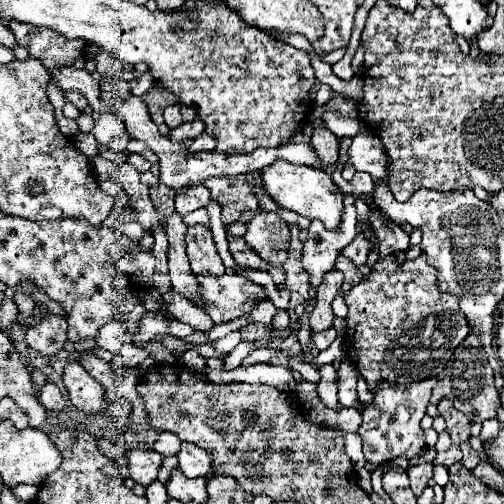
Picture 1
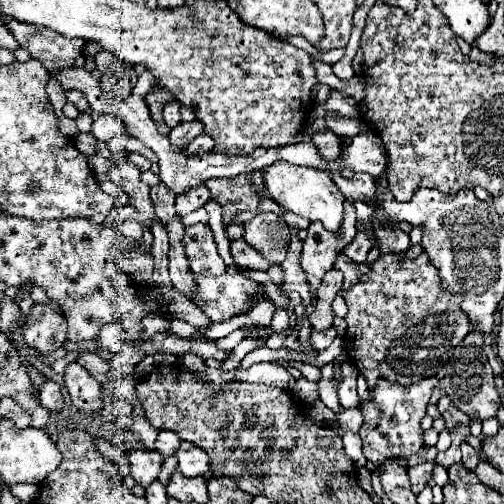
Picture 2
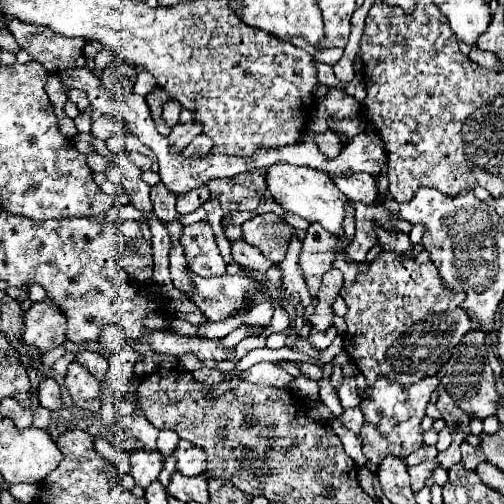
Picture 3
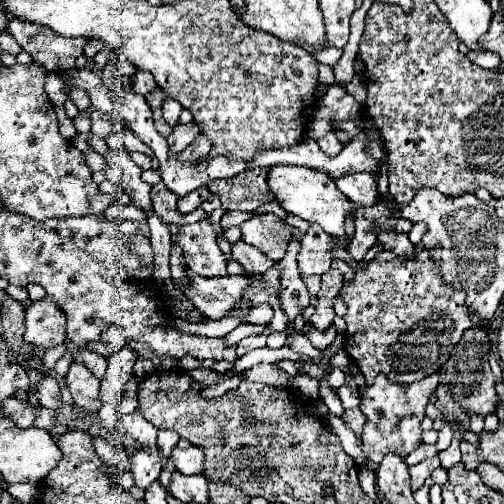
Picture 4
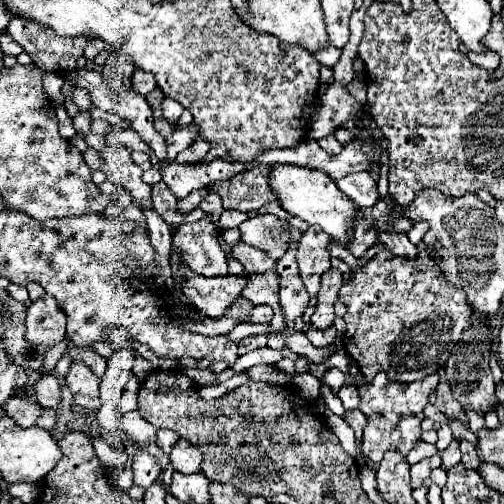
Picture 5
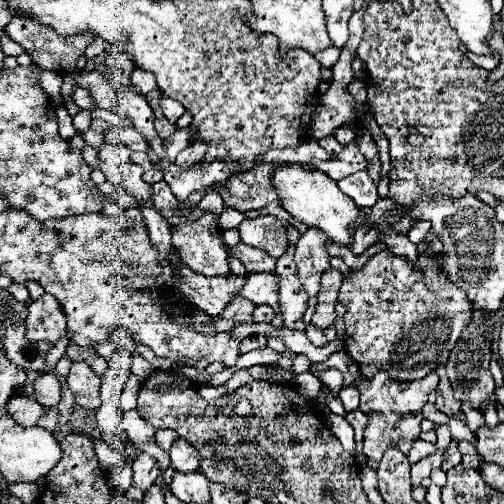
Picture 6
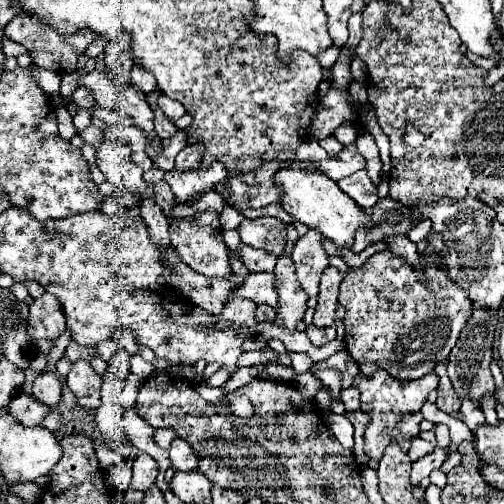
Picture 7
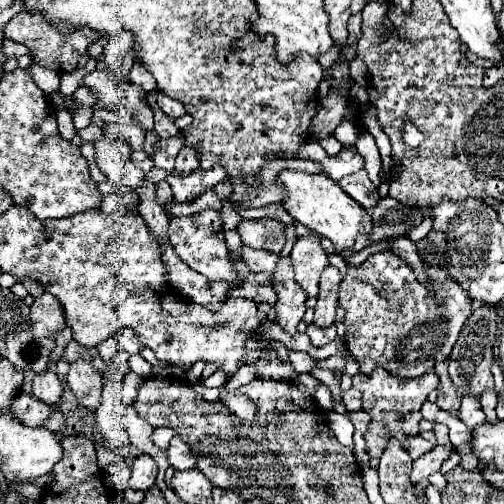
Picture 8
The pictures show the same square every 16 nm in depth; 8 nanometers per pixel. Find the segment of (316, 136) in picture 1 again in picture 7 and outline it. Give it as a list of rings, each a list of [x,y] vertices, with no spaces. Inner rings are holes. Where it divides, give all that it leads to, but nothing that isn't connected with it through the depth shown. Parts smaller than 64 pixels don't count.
[[[328,136],[328,138],[322,138],[320,142],[318,142],[330,156],[336,156],[340,150],[342,150],[342,144],[334,138],[334,136]]]

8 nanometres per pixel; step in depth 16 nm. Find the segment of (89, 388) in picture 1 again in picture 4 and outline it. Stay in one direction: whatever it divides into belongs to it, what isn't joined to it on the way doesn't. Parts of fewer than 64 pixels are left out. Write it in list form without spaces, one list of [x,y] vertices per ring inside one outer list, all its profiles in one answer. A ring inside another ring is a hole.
[[[72,362],[66,374],[66,386],[74,398],[74,404],[90,410],[90,412],[98,412],[100,404],[100,380],[84,366],[78,362]]]

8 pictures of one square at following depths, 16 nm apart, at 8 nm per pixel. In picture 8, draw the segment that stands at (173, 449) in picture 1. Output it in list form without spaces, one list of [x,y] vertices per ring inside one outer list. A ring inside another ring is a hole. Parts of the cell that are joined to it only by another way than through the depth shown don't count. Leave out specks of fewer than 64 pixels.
[[[156,428],[154,434],[152,434],[152,442],[154,442],[156,446],[160,446],[162,450],[166,450],[168,444],[170,444],[170,440],[172,440],[174,436],[176,436],[176,432],[170,430],[170,428]]]

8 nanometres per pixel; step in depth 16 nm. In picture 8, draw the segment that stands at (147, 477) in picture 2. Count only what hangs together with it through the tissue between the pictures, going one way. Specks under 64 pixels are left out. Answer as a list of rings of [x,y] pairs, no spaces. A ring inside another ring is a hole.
[[[140,454],[136,456],[134,464],[132,464],[132,480],[130,480],[130,488],[134,490],[150,490],[156,482],[158,476],[158,466],[156,462],[148,456],[148,454]]]

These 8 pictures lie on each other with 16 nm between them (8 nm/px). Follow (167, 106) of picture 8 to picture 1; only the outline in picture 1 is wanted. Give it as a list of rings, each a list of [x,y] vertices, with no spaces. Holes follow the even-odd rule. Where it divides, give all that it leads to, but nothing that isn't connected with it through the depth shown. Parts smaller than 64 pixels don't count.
[[[180,104],[168,106],[168,108],[164,110],[164,122],[166,122],[166,126],[168,126],[170,130],[178,128],[178,126],[184,122],[184,120],[182,120],[182,114],[180,114]]]

